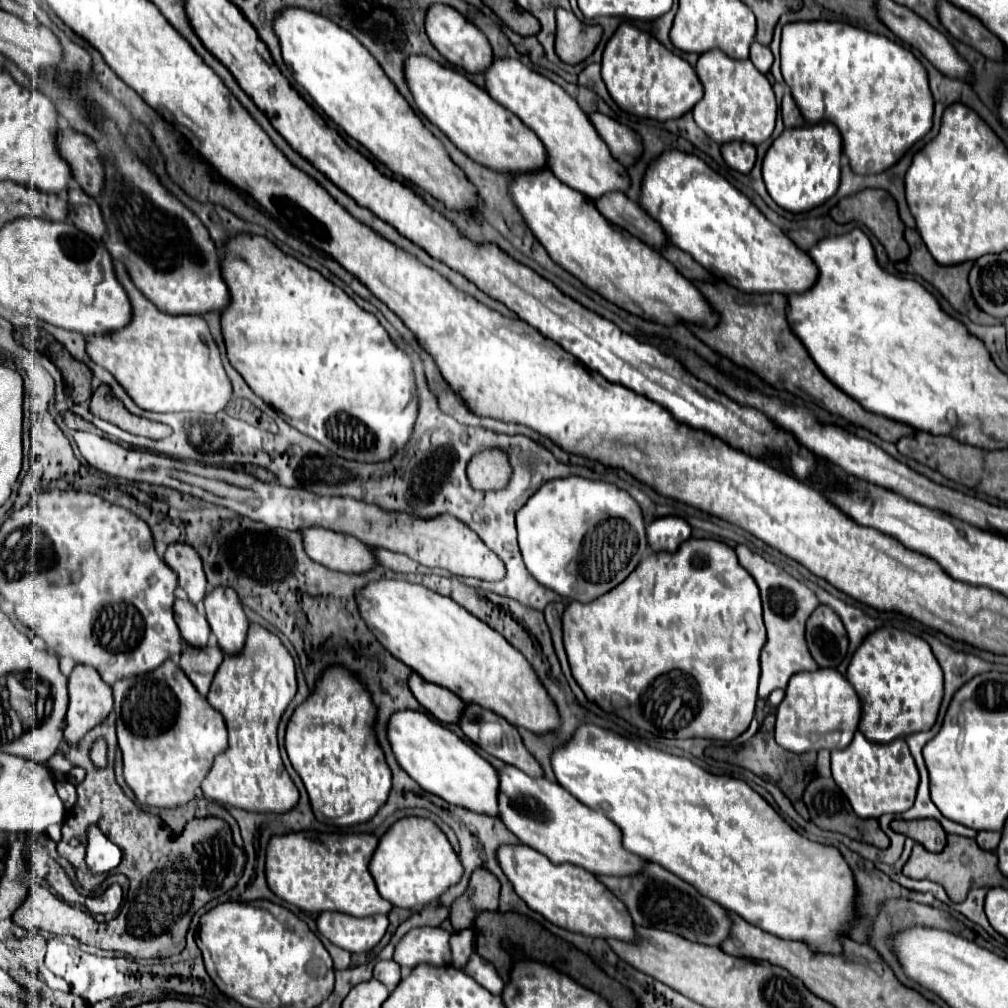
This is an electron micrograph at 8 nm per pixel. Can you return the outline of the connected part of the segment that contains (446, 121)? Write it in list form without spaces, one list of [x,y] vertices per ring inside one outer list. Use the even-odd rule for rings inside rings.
[[[410,55],[404,59],[404,77],[420,113],[450,137],[462,153],[470,155],[470,159],[506,173],[546,167],[546,149],[540,139],[518,117],[498,105],[484,89],[464,75],[426,55]]]

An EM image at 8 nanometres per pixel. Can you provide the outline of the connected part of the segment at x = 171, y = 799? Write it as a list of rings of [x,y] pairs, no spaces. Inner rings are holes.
[[[164,661],[158,669],[116,681],[114,689],[114,713],[116,713],[116,733],[118,745],[124,759],[124,781],[134,791],[140,805],[150,807],[174,807],[186,805],[200,795],[200,785],[210,771],[214,757],[224,753],[228,747],[228,735],[224,719],[214,711],[206,699],[194,689],[190,679],[174,661]]]

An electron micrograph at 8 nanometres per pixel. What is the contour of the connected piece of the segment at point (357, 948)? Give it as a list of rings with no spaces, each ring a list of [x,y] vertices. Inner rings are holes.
[[[326,911],[318,917],[316,925],[318,925],[318,931],[334,945],[350,953],[364,953],[376,947],[384,937],[388,927],[388,917],[374,915],[374,917],[358,919],[346,913]]]

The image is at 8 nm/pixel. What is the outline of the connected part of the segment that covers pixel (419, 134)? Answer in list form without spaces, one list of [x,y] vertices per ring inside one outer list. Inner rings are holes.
[[[302,7],[280,9],[272,21],[272,31],[278,37],[282,59],[286,67],[292,71],[296,83],[308,91],[314,103],[322,107],[326,117],[330,117],[338,127],[342,127],[352,139],[362,143],[390,171],[412,179],[422,189],[442,199],[446,207],[454,207],[460,211],[472,211],[478,207],[476,205],[478,199],[474,199],[476,193],[468,183],[466,175],[458,167],[454,167],[442,143],[422,125],[420,117],[416,117],[416,113],[406,103],[406,99],[396,91],[396,87],[386,77],[378,61],[374,61],[374,57],[366,53],[366,47],[358,45],[356,37],[352,37],[344,29],[338,29],[334,21],[326,21],[326,17],[322,17],[320,13],[310,13],[308,9]]]

